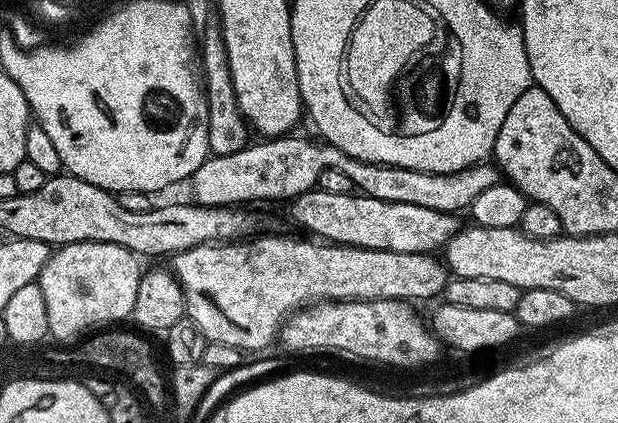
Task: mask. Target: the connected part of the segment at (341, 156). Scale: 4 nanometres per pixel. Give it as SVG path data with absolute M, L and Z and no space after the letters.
M298 135L262 138L257 141L259 144L247 143L246 147L232 154L207 156L188 181L190 192L194 195L191 197L204 206L221 208L244 206L250 202L248 200L288 202L295 196L315 191L324 170L340 170L340 174L348 174L351 185L363 196L380 198L380 202L408 202L408 206L462 214L469 210L472 202L476 202L482 191L500 180L499 169L490 162L473 164L455 172L421 172L400 166L360 162L360 158L352 158L352 154L344 154L344 150L336 150L336 146L321 139L309 140Z

